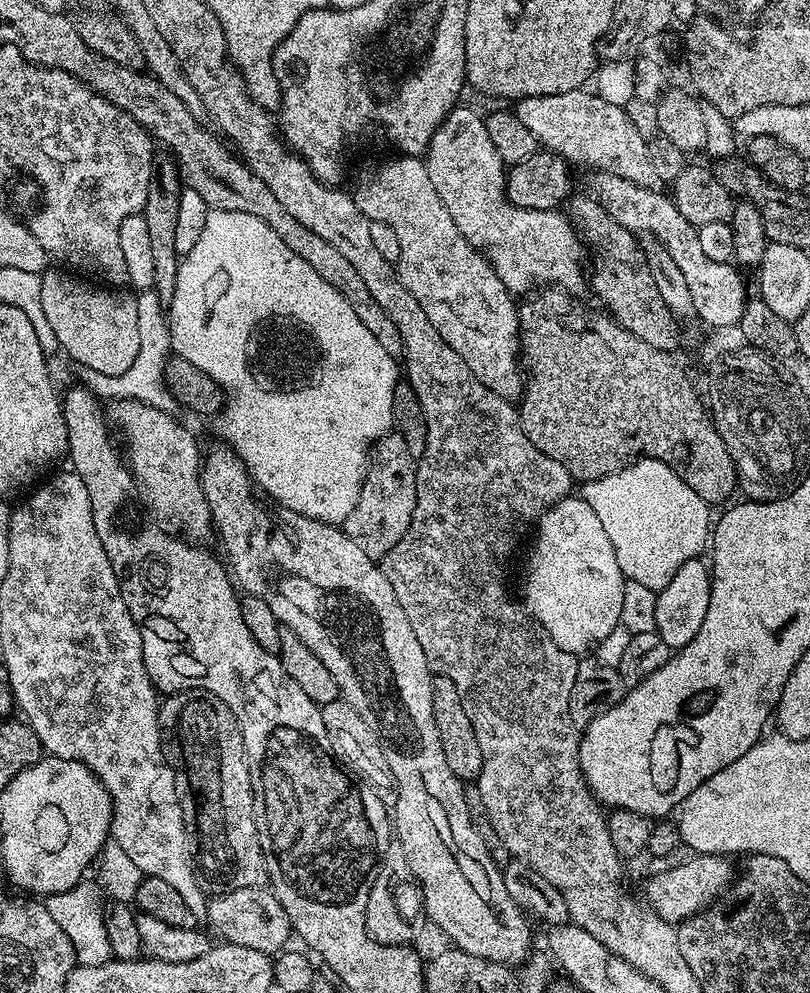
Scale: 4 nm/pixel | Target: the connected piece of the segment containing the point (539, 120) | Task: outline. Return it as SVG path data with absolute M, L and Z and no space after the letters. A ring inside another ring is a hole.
M583 88L563 94L524 96L515 101L514 111L518 122L530 129L541 149L556 152L573 165L589 164L597 173L626 178L643 188L661 187L658 174L654 174L654 162L650 162L646 136L625 109L606 102L595 91Z

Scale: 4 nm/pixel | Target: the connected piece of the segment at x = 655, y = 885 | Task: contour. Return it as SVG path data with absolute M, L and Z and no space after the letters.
M696 854L693 860L684 860L657 876L652 876L645 886L644 892L648 895L647 907L658 913L667 924L676 926L682 920L689 920L697 916L704 909L713 907L716 900L727 893L734 880L734 871L727 855L724 854Z

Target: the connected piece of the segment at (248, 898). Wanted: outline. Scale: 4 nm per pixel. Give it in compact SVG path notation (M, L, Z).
M261 886L233 888L219 894L221 896L213 895L209 899L206 918L212 922L211 931L216 931L221 941L269 954L279 953L287 945L284 943L287 942L288 936L293 935L292 923L282 902L278 902L275 892Z

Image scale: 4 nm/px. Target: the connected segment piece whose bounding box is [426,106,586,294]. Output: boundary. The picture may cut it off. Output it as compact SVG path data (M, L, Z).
M457 106L444 117L438 130L434 130L426 153L426 163L430 182L434 182L438 198L442 198L442 206L450 210L454 226L458 226L464 237L488 257L492 269L498 278L502 278L509 292L528 294L537 286L555 286L566 292L579 293L579 288L586 284L586 268L580 265L586 253L585 241L563 211L555 208L530 210L510 203L506 194L506 165L498 150L494 150L494 142L490 142L484 121L485 117L479 116L474 109Z

